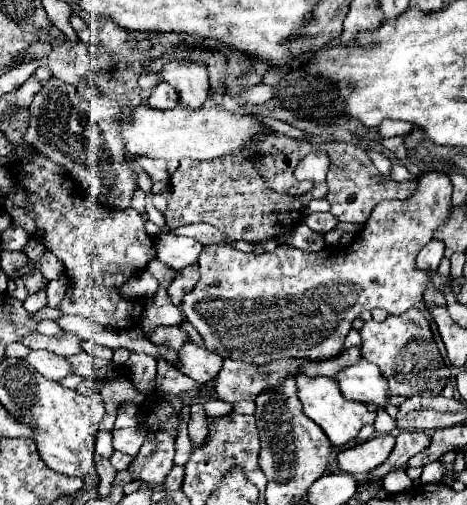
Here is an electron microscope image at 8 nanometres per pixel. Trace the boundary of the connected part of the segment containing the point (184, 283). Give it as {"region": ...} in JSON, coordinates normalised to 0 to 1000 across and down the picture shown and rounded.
{"region":[[[405,525],[396,533],[388,533],[388,545],[366,560],[362,568],[362,588],[370,596],[370,604],[388,616],[388,588],[396,580],[405,580],[418,564],[422,564],[422,549],[426,549],[426,529],[422,525]]]}

